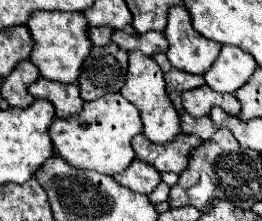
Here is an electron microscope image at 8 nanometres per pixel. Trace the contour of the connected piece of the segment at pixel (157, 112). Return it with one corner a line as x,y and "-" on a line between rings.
129,52
129,70
125,76
125,86
121,88
121,94
139,108
141,120
143,120
143,134
157,144
167,144
169,140
177,138
181,134
181,114
175,110
173,102
169,100
169,94
165,92
165,78
159,68
159,64
145,56
143,52

